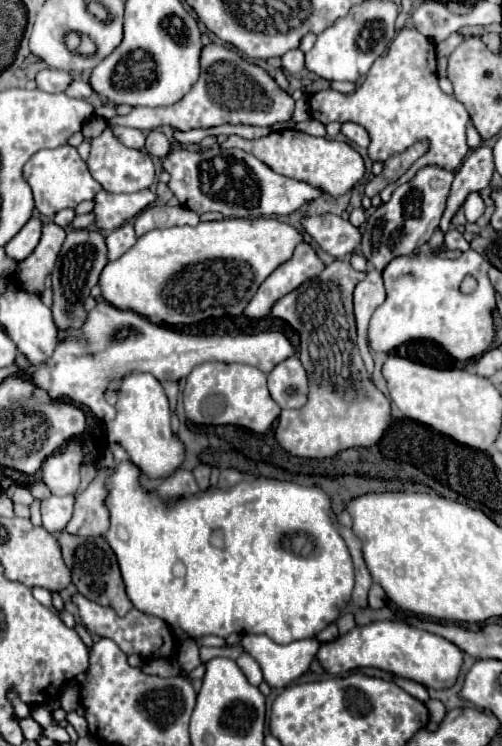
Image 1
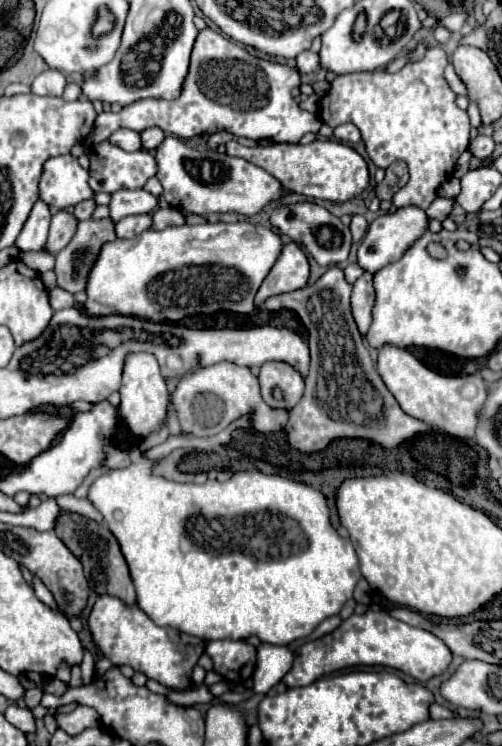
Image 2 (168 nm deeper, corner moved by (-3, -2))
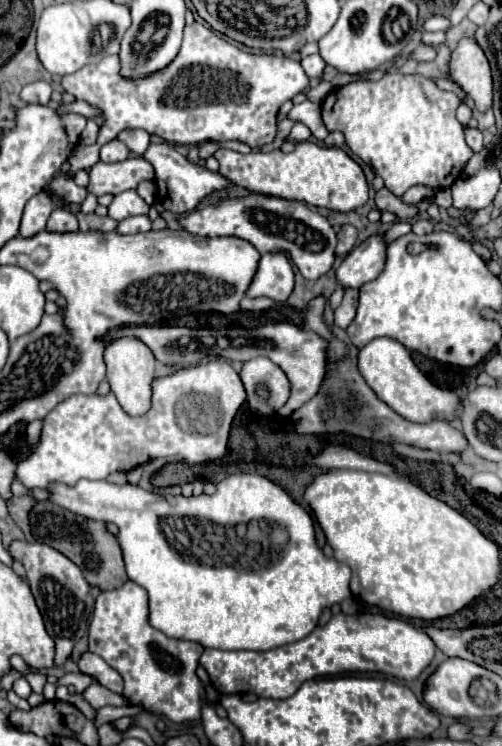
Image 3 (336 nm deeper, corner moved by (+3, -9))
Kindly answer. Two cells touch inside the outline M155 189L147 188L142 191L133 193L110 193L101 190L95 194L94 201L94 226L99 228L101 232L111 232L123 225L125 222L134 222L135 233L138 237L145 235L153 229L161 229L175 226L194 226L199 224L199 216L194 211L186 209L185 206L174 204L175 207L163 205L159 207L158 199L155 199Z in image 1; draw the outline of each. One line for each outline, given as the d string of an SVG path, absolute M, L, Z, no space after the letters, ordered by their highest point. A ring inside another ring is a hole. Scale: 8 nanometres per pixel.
M153 188L121 194L98 191L94 197L94 226L106 233L121 227L125 222L133 221L145 208L157 203L154 191Z
M159 202L153 204L139 215L134 217L135 233L138 237L145 235L153 229L161 229L175 226L194 226L199 224L199 216L194 211L186 209L185 206L174 204L175 207L163 205L159 207Z

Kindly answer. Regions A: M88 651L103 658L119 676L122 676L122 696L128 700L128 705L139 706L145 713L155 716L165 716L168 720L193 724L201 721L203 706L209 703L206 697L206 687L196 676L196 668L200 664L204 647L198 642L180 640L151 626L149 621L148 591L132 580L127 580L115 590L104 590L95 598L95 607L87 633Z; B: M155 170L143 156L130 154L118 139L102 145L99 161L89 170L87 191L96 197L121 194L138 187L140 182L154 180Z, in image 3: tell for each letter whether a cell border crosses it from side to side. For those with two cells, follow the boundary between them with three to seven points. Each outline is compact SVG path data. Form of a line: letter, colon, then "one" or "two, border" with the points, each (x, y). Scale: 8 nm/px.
A: one
B: two, border (130, 154), (126, 159), (120, 161), (99, 161)

